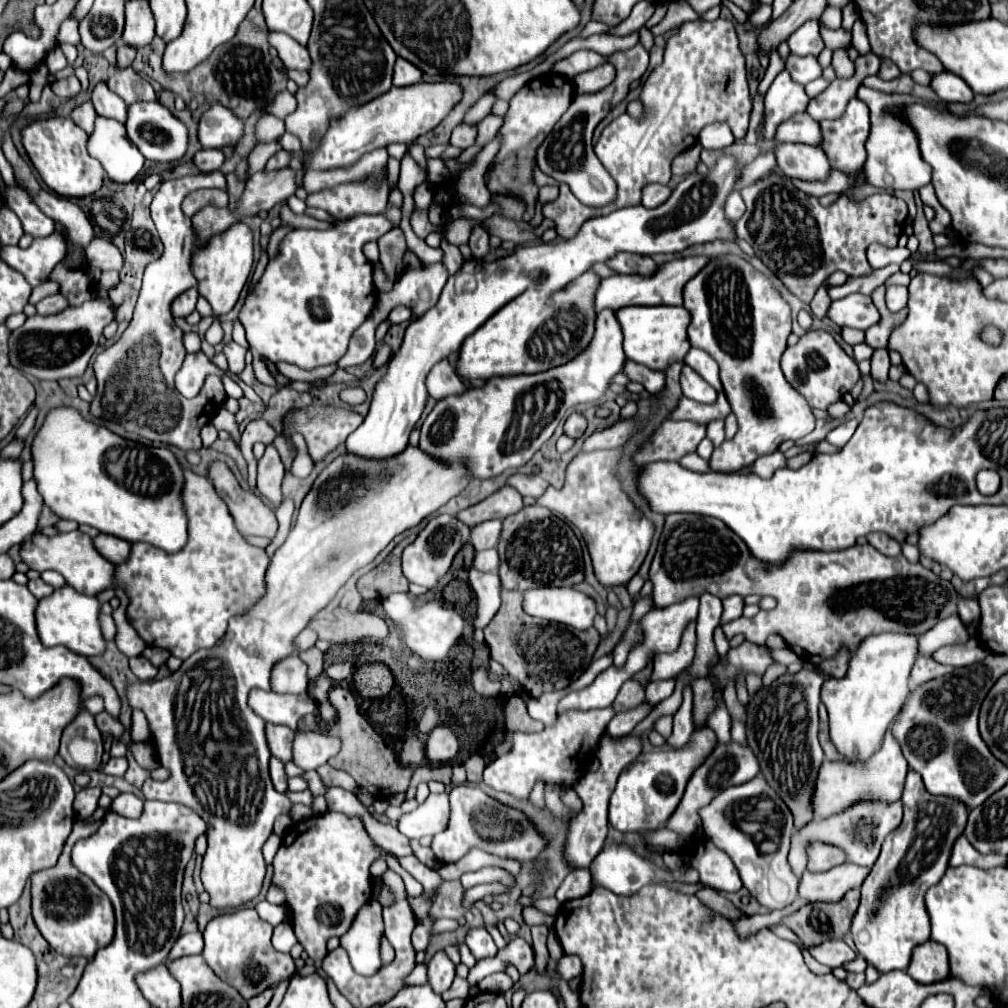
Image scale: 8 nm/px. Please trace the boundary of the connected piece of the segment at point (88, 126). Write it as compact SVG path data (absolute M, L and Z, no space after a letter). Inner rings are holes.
M85 102L85 104L77 106L77 108L73 110L73 114L71 114L71 120L73 120L79 128L83 128L87 134L93 134L93 130L95 130L95 120L97 120L97 114L95 114L93 104L91 104L91 102Z

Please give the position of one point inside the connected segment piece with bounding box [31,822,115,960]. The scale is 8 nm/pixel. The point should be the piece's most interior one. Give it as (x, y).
(75, 917)

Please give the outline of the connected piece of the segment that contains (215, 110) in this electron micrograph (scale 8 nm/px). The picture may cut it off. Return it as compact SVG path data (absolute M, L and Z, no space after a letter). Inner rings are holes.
M213 102L201 116L199 142L203 148L235 148L245 134L243 120L229 108Z

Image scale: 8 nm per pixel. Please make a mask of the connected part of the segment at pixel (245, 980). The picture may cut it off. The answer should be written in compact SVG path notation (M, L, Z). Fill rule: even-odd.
M243 908L237 912L221 914L213 918L203 936L205 936L205 950L203 958L207 966L219 974L223 982L233 986L245 1000L259 996L267 988L277 988L279 982L289 980L295 972L295 962L289 954L281 954L271 946L273 926L259 918L255 908Z

